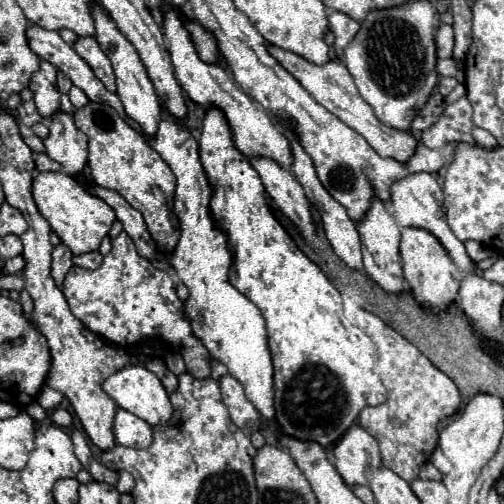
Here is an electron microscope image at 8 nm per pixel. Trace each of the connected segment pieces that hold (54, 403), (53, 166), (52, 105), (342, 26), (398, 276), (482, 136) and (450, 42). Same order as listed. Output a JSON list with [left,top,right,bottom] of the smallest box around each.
[[38,386,64,410],[34,152,62,172],[30,60,60,118],[328,10,360,60],[356,200,406,294],[472,128,498,148],[436,24,454,58]]

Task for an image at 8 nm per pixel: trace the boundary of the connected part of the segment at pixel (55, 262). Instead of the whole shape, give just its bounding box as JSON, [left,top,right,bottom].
[52,244,72,286]

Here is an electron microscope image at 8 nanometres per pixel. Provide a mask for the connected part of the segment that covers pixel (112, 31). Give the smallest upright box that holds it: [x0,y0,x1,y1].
[92,6,162,136]

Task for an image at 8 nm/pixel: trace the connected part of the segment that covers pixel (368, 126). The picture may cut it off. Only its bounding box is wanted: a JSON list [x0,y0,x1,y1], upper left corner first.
[270,46,416,162]

